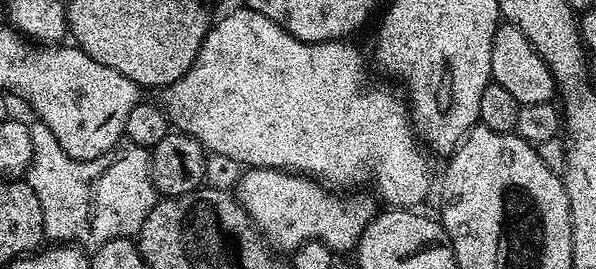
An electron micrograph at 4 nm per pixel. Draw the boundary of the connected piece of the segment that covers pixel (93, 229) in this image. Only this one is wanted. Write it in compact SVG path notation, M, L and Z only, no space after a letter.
M35 123L31 125L33 159L29 163L25 180L33 187L37 203L41 203L43 235L48 242L74 245L84 251L93 251L101 243L118 237L134 238L141 231L149 211L153 211L157 200L155 184L151 178L151 154L144 146L120 143L97 159L78 161L67 154L53 139L49 127Z

